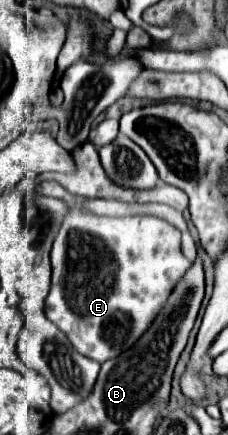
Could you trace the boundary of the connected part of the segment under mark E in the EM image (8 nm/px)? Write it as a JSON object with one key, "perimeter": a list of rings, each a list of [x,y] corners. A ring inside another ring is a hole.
{"perimeter":[[[74,208],[64,218],[64,234],[58,234],[52,246],[52,288],[46,300],[46,316],[86,358],[106,362],[128,350],[156,318],[156,312],[168,300],[168,292],[184,278],[192,262],[182,256],[180,230],[162,218],[132,216],[132,218],[100,218]]]}

